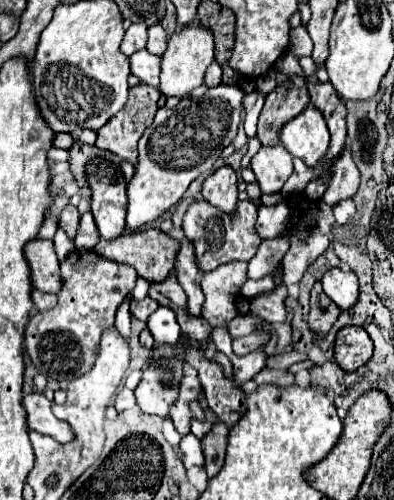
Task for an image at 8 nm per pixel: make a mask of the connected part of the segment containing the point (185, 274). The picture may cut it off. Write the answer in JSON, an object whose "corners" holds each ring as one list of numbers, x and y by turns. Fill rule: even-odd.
{"corners":[[187,238,181,240,181,248,177,252,175,274,177,274,179,284,183,286,183,290,189,296,189,300,187,300,189,314,199,316,201,314,201,304,203,304,203,290,199,286,201,272,199,272,197,264,195,264,195,248]]}

